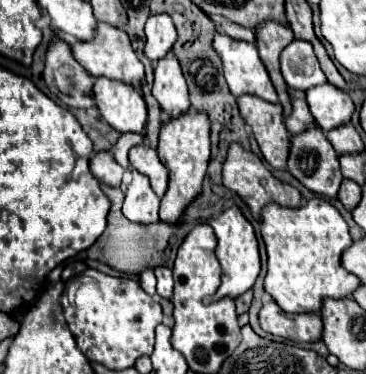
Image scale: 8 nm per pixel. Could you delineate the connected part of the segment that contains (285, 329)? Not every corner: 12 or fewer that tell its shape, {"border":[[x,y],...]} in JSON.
{"border":[[275,301],[261,307],[259,325],[275,337],[319,341],[317,313],[291,315]]}

